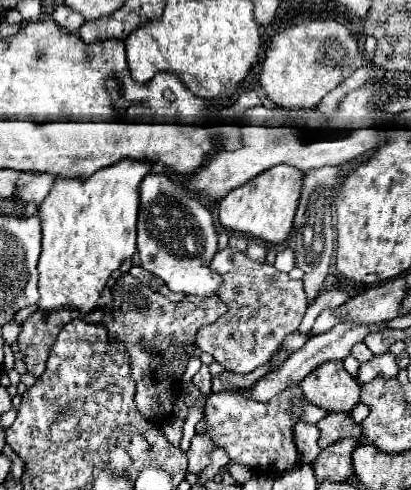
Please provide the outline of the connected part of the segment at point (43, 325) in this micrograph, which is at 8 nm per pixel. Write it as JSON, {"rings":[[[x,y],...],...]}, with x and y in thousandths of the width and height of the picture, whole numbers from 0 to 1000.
{"rings":[[[95,631],[56,659],[56,676],[46,684],[46,716],[61,720],[56,737],[71,761],[95,769],[109,757],[119,716],[144,676],[153,671],[153,663],[163,663],[182,647],[197,647],[187,631],[173,631],[168,639],[153,639],[139,631],[129,635]]]}

